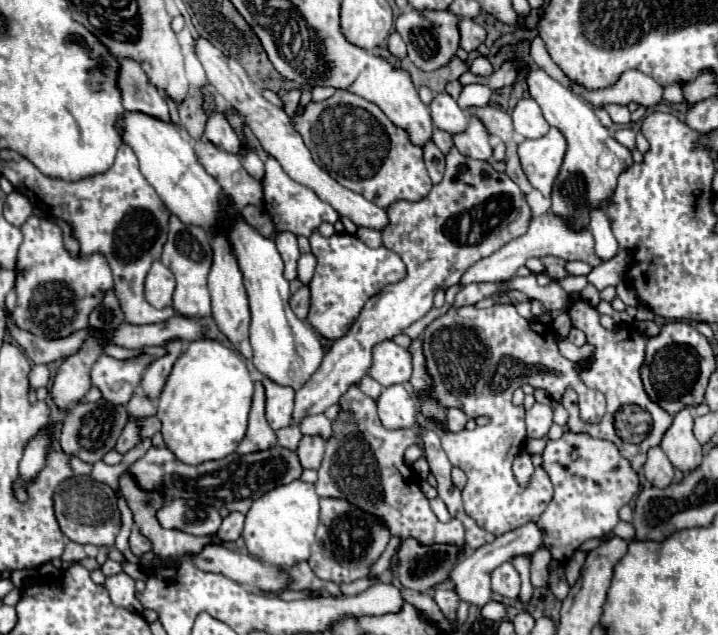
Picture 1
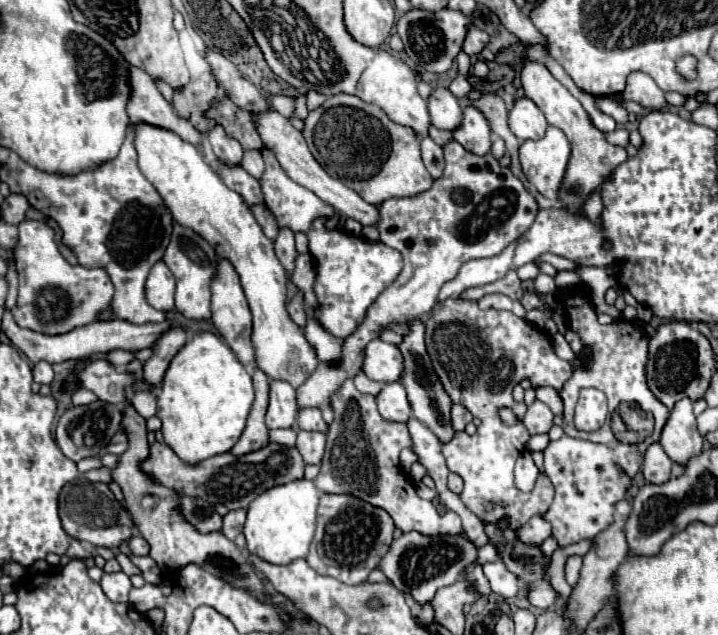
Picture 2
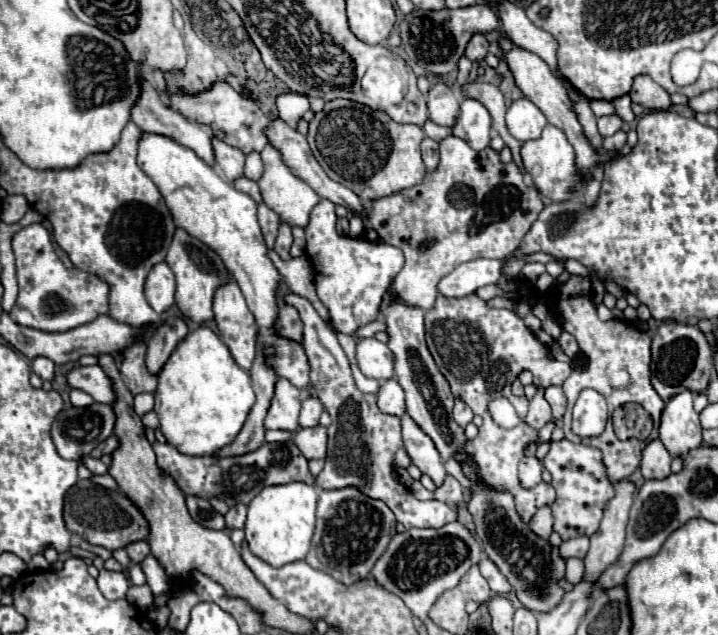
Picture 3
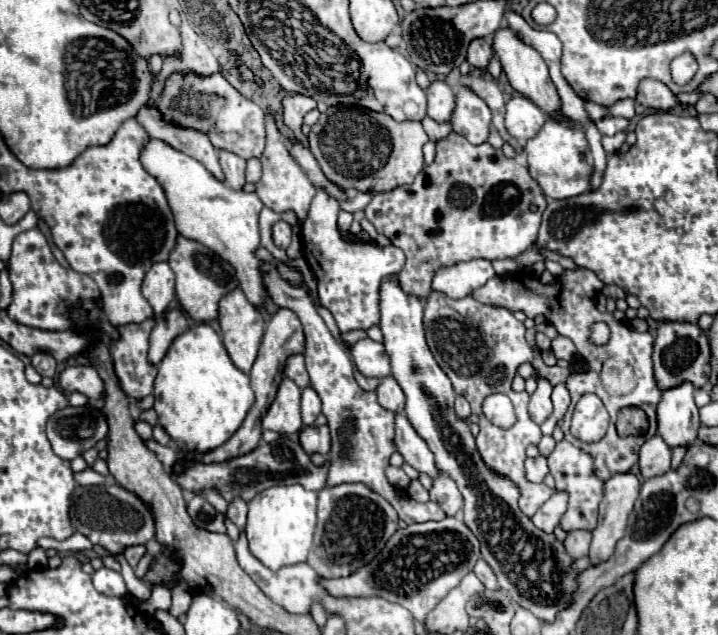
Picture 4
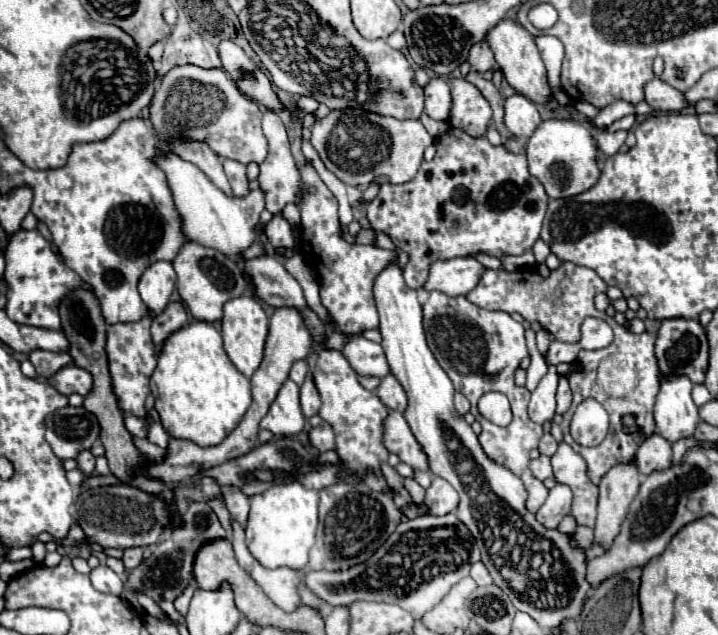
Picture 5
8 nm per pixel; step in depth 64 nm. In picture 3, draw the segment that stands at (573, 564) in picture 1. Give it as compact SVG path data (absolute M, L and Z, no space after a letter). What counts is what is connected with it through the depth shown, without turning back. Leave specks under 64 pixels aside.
M568 558L566 560L566 580L570 584L578 584L582 580L584 574L584 564L580 562L580 558Z

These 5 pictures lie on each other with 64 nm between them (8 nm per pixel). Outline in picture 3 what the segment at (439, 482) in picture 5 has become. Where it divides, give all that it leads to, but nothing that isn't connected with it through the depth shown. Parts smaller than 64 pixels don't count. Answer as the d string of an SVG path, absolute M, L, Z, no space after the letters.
M446 476L444 484L440 488L436 488L434 492L434 498L440 500L440 502L446 502L450 508L458 508L460 504L466 504L464 502L464 496L462 496L462 486L460 482L454 478L454 476Z

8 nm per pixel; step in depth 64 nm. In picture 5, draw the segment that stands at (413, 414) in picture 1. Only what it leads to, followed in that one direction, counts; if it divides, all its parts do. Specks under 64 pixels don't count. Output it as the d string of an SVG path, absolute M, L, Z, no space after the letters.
M388 374L386 378L382 378L380 386L376 388L376 394L378 394L378 398L382 400L382 404L386 408L398 410L398 412L406 410L406 404L408 404L406 402L406 392L404 392L404 388L400 386L400 382L392 374Z

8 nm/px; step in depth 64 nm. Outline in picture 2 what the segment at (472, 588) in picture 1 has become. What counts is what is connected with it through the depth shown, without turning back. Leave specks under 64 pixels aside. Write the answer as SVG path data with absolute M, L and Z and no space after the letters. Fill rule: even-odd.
M534 516L528 524L524 524L518 530L518 538L526 546L540 546L548 536L550 536L550 528L548 528L548 522L542 516ZM486 544L486 546L482 546L478 550L478 558L476 558L476 562L472 566L484 566L486 562L496 562L496 560L500 560L498 548L494 544Z

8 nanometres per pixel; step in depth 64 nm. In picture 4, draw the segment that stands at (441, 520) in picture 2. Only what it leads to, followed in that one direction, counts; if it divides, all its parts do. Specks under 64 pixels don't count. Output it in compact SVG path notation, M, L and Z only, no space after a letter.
M268 264L268 294L270 298L282 306L290 308L298 314L302 326L306 328L306 346L304 346L304 358L306 358L306 370L310 374L310 386L318 392L322 400L322 414L328 418L330 434L332 434L332 448L328 452L328 486L338 486L346 482L360 482L368 486L372 492L386 498L394 510L398 512L398 518L406 524L414 522L428 522L428 520L444 520L446 514L436 502L416 502L408 494L394 488L386 478L386 466L390 456L396 452L394 444L394 412L388 412L380 408L376 394L362 390L354 380L354 368L348 358L348 354L342 350L342 344L328 332L324 320L316 312L308 292L304 288L290 286L286 280L280 278L278 270Z

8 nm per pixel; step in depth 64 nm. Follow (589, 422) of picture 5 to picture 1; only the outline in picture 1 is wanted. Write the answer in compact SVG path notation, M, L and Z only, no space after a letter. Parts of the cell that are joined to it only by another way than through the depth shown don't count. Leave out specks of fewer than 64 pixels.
M494 304L484 310L474 306L450 308L424 330L422 348L426 372L432 378L428 396L444 408L460 408L468 418L490 416L492 420L488 426L473 431L448 432L441 437L441 446L452 466L464 468L468 476L468 484L462 490L466 514L494 536L536 522L548 506L548 500L552 500L552 482L542 467L535 469L528 486L520 486L514 478L512 460L526 440L524 408L512 406L514 390L524 384L546 390L546 376L570 376L568 386L576 390L580 412L588 422L602 420L606 412L604 396L586 388L580 380L578 364L560 354L556 330L552 332L550 326L538 320L522 318L514 304Z

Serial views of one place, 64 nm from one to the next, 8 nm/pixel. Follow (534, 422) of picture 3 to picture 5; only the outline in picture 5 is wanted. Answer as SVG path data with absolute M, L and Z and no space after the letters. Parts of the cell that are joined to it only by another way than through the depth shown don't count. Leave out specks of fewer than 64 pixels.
M548 364L548 374L540 380L538 388L532 392L532 400L530 400L530 406L528 406L528 414L534 422L544 424L546 420L554 418L556 388L558 388L556 366Z

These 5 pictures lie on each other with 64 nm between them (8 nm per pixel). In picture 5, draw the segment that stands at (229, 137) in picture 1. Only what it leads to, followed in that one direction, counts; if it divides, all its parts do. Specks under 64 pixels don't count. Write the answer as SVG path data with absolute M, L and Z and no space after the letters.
M224 158L222 166L234 195L236 197L247 195L249 193L249 181L246 176L246 166L238 160L232 160L232 158Z

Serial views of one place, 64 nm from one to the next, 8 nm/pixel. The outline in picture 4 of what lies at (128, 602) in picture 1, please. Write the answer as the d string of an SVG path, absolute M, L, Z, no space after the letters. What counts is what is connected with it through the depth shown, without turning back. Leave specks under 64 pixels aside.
M100 568L100 570L96 570L92 580L94 580L96 590L106 594L106 596L126 596L126 592L128 592L120 572L114 572L114 570L108 570L108 568Z

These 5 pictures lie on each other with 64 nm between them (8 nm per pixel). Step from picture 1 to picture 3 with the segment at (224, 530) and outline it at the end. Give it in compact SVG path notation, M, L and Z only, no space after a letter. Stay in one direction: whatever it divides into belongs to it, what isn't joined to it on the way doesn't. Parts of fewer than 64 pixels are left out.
M236 504L232 510L228 510L226 518L226 530L234 530L234 528L244 528L246 522L246 506L244 504Z

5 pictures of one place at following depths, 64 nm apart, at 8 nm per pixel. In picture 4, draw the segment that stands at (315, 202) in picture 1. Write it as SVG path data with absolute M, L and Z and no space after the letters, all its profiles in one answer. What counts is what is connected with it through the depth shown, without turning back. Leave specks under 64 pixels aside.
M266 116L266 134L268 134L266 136L266 148L264 148L264 154L260 156L264 172L262 172L262 178L256 182L256 194L264 202L264 206L272 208L274 212L292 210L298 216L298 222L304 222L308 208L310 208L310 202L316 194L316 188L312 188L312 184L304 176L302 168L288 154L288 146L284 142L284 136L278 130L278 126L274 124L272 116Z

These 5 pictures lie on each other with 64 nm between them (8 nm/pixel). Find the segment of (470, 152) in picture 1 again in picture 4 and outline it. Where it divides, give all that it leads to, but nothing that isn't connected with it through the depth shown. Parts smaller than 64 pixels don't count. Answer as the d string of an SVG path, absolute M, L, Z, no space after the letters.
M460 86L456 96L456 110L452 114L452 128L462 134L470 144L484 144L490 134L492 114L490 108L472 90Z

